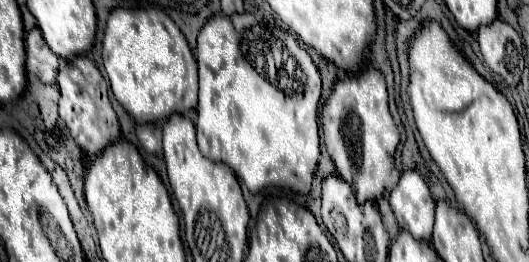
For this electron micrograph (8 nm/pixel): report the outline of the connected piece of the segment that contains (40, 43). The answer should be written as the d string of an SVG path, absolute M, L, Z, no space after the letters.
M35 27L25 37L25 53L27 53L27 71L29 75L39 77L45 85L53 85L59 73L59 57L49 51L41 31Z

